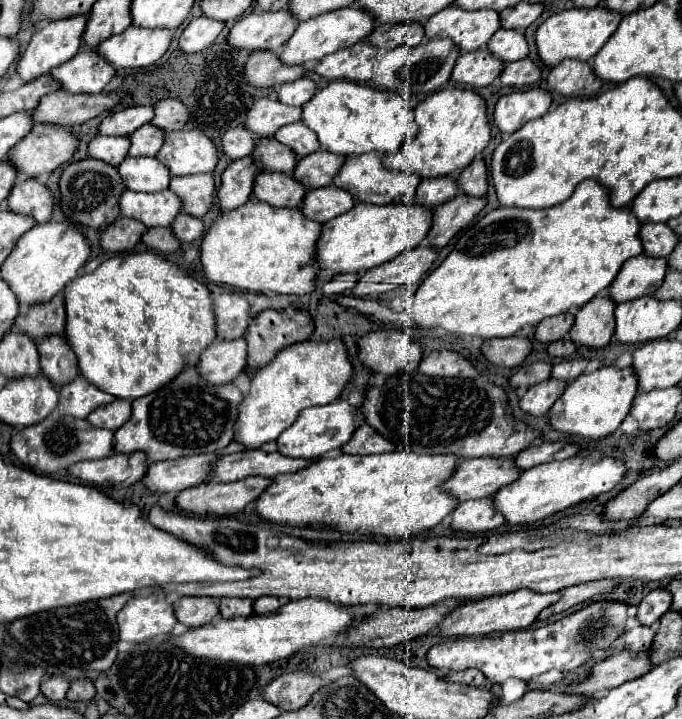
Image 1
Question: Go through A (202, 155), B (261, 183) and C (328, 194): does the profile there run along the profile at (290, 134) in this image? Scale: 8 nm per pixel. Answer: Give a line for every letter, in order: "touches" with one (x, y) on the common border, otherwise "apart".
A: apart
B: apart
C: apart

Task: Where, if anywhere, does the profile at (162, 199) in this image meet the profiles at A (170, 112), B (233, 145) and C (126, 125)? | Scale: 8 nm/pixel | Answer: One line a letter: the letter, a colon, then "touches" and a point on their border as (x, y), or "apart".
A: apart
B: apart
C: apart

